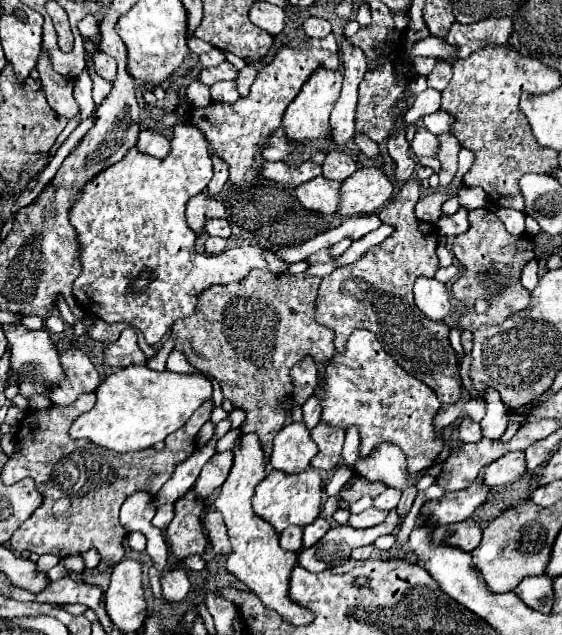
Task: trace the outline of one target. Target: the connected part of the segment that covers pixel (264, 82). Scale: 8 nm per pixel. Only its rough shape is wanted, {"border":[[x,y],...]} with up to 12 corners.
{"border":[[282,46],[248,98],[190,110],[230,182],[264,180],[260,142],[336,52]]}

